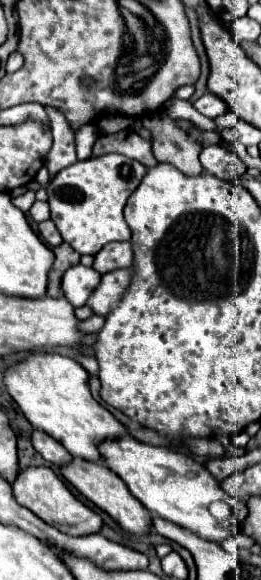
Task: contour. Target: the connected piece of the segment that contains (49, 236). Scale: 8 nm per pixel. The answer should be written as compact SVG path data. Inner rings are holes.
M44 220L44 222L40 222L40 224L38 224L38 230L40 230L42 240L44 240L48 246L56 248L56 246L62 244L62 236L60 236L60 232L56 230L56 226L52 224L52 220Z

